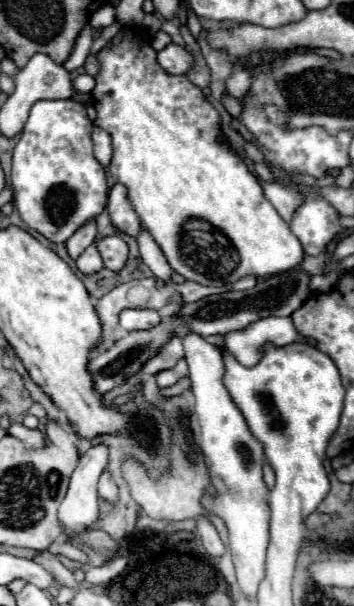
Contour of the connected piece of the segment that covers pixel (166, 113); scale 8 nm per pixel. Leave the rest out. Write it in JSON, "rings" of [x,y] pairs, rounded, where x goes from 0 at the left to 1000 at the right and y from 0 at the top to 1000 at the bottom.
{"rings":[[[384,48],[373,51],[373,61],[345,68],[345,74],[333,78],[294,78],[282,87],[282,120],[271,124],[271,144],[260,150],[260,160],[271,163],[266,177],[271,177],[271,186],[277,186],[277,196],[271,196],[271,206],[288,210],[294,216],[311,219],[316,226],[316,243],[322,243],[322,259],[316,259],[316,269],[311,269],[311,289],[362,309],[362,325],[401,365],[401,371],[424,381],[424,388],[435,391],[435,398],[452,404],[452,411],[463,414],[480,441],[508,450],[520,460],[531,464],[554,464],[565,470],[627,470],[627,460],[633,464],[672,464],[678,457],[695,457],[695,454],[712,454],[712,457],[763,457],[763,454],[791,454],[791,450],[808,450],[842,437],[853,437],[859,431],[859,411],[853,411],[853,401],[836,394],[836,388],[814,378],[814,368],[785,355],[785,348],[746,328],[740,322],[740,309],[729,305],[723,299],[723,289],[689,272],[689,266],[678,259],[667,259],[650,243],[638,236],[621,236],[616,233],[616,223],[621,223],[621,190],[616,183],[576,163],[571,150],[531,134],[525,124],[475,124],[458,117],[458,111],[441,104],[441,84],[424,78],[424,58],[401,48]]]}

